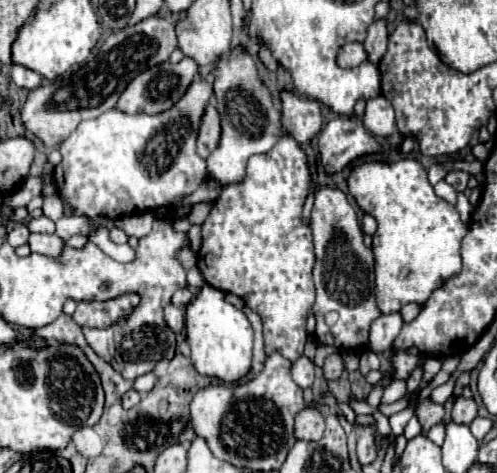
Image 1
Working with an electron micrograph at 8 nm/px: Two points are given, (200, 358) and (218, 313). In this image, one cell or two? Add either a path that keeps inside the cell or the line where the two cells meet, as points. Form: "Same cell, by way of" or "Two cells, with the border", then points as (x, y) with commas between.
Same cell, by way of (208, 336)

